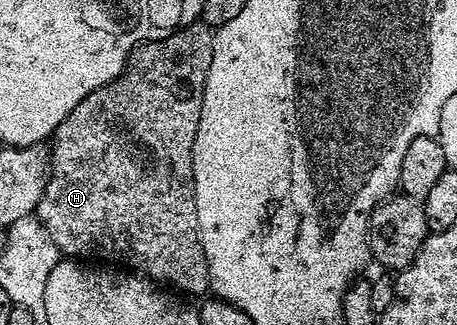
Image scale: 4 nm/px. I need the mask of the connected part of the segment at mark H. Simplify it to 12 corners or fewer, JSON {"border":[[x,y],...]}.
{"border":[[214,29],[64,118],[36,218],[66,259],[201,298],[192,143]]}

